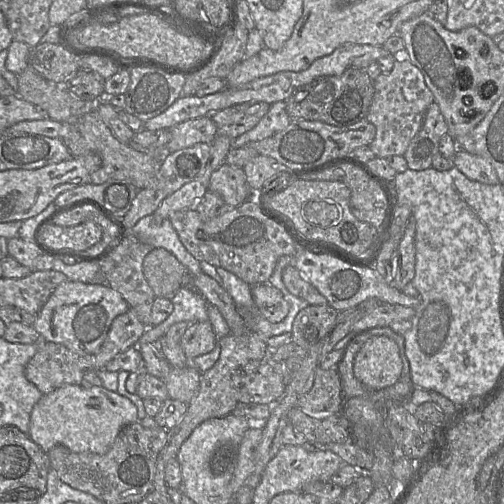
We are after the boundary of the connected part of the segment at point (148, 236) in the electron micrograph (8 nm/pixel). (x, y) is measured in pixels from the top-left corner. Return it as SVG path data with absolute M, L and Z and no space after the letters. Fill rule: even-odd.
M154 213L141 218L128 233L136 236L153 248L164 248L172 253L193 276L202 273L199 261L183 246L168 218L162 219Z

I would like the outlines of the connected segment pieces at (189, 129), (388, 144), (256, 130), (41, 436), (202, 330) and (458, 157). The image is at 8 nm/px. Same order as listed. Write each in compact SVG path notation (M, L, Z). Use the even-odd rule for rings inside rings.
M210 116L190 119L169 129L167 153L191 147L197 143L208 143L217 136L217 126Z
M406 49L394 54L395 63L388 75L380 74L373 82L374 95L365 119L376 128L376 135L369 145L376 157L403 156L416 134L434 97L420 70L410 61Z
M286 102L273 103L266 115L253 129L231 141L231 148L240 148L251 142L271 137L284 130L291 122L292 120L286 112Z
M68 384L43 394L34 405L28 435L45 452L55 445L63 445L76 453L103 455L123 427L138 421L136 405L117 391L110 391L104 386L84 388Z
M210 321L190 324L182 335L180 345L188 359L211 352L218 343Z
M458 149L453 157L453 163L460 172L471 180L487 185L500 183L494 167L486 158Z

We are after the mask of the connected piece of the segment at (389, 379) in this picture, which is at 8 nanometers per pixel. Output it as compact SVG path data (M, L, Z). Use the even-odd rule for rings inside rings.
M385 335L369 338L361 346L353 362L354 376L370 391L392 386L399 379L401 371L399 347Z

